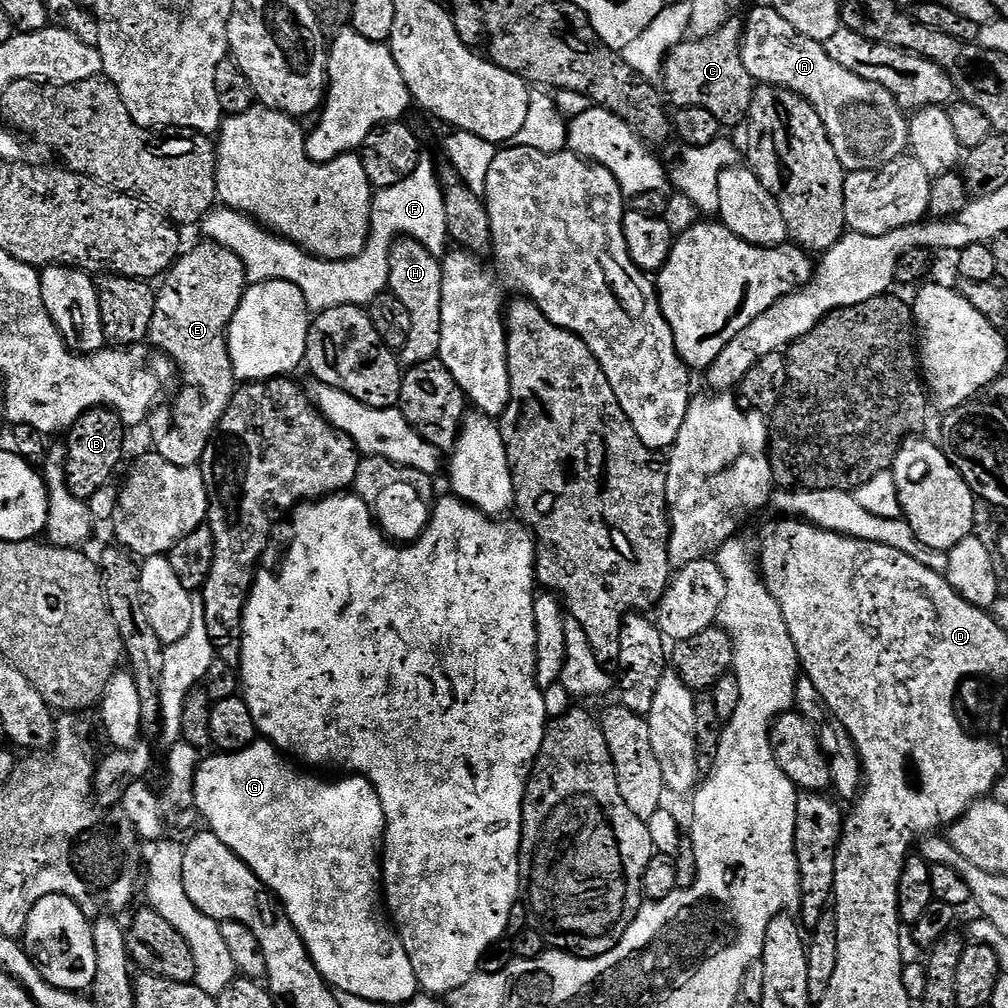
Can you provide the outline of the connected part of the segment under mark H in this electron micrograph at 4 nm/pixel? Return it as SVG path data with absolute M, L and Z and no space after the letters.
M401 238L392 245L389 256L390 278L388 288L391 295L404 303L410 310L410 326L412 337L402 350L402 360L405 365L421 364L427 360L439 357L444 346L444 331L442 330L442 260L434 255L422 242Z

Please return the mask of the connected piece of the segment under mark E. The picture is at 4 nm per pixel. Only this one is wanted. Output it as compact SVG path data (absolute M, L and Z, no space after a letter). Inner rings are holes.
M203 242L197 248L192 248L183 253L177 259L176 263L172 265L170 271L163 277L162 283L159 285L156 293L156 309L154 310L154 318L152 319L152 325L147 334L149 341L153 340L170 359L176 363L176 368L180 371L180 380L184 385L180 388L180 393L176 396L176 401L172 404L172 413L169 416L164 416L156 424L156 429L152 432L152 440L154 443L154 450L162 458L166 458L166 462L174 462L174 466L186 466L187 468L197 467L201 462L200 459L204 456L204 451L208 448L208 443L213 443L214 437L217 435L220 427L220 420L224 416L224 411L232 405L233 396L237 395L238 392L238 377L235 369L232 368L232 358L230 350L228 349L228 328L232 324L234 314L238 310L238 306L242 302L244 297L244 289L248 287L248 273L244 271L244 264L238 258L238 254L234 254L230 249L223 248L220 244L213 244L211 242Z

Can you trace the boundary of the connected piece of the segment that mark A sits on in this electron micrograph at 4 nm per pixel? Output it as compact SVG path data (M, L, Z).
M770 6L756 8L749 14L744 24L744 38L740 41L740 53L746 70L757 85L772 84L775 88L790 90L806 98L806 102L818 110L818 118L822 118L826 134L830 134L830 142L834 142L834 154L838 154L838 162L842 162L845 173L884 169L909 151L910 116L900 107L894 94L866 78L858 78L858 74L846 70L846 66L838 66L824 45L814 38L806 38L806 34L798 34L798 30Z

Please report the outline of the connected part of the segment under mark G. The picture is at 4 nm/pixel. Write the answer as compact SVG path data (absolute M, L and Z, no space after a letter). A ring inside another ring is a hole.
M257 739L255 744L251 744L246 750L241 752L229 752L227 754L215 754L208 756L200 763L196 774L195 784L195 811L200 811L204 815L204 820L210 831L222 838L230 850L239 856L249 870L260 880L265 889L268 888L288 907L290 922L295 926L296 933L304 939L304 944L308 947L308 953L312 955L312 961L316 964L316 969L321 976L328 981L333 989L341 993L373 1000L378 1006L384 1004L407 1005L408 1001L417 999L421 991L420 983L416 977L414 966L410 962L410 954L406 954L406 946L400 941L400 934L396 931L389 913L386 911L386 901L384 889L382 887L382 845L384 842L384 811L382 802L378 798L376 788L364 776L345 775L345 780L336 780L331 784L328 780L315 780L312 776L307 776L304 772L299 772L296 768L291 768L287 764L285 757L279 748L269 740Z

